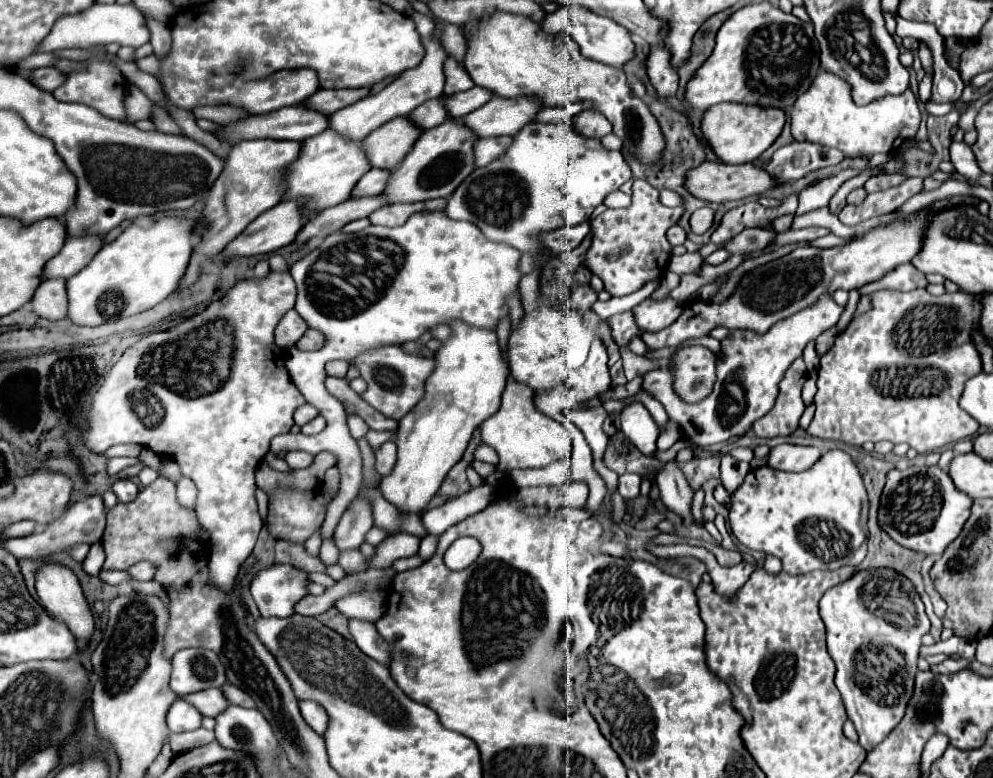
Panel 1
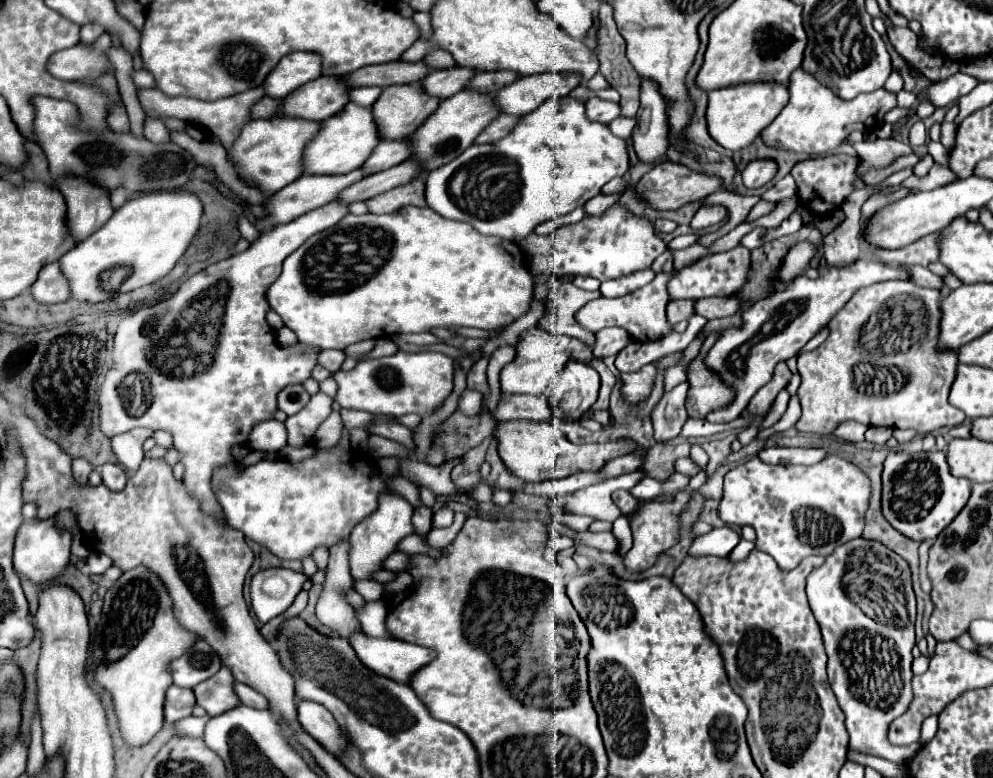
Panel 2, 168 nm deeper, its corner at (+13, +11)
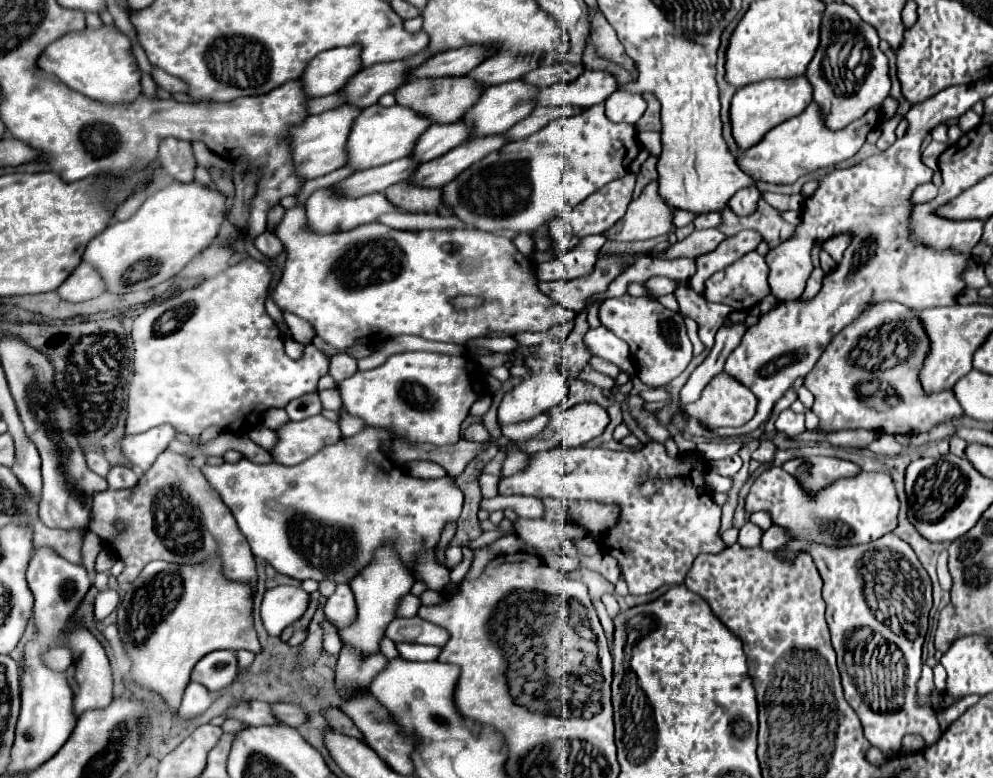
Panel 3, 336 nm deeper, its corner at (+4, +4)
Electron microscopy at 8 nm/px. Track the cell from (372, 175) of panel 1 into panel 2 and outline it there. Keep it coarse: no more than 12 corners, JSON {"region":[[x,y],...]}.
{"region":[[380,141],[362,165],[364,175],[408,159],[404,141]]}

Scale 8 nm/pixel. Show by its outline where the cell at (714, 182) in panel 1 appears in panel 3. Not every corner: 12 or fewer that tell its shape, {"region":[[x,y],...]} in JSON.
{"region":[[657,182],[601,236],[617,242],[671,232],[671,216]]}

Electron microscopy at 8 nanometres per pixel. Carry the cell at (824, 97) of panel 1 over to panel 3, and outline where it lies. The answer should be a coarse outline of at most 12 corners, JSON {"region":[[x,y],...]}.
{"region":[[821,108],[775,126],[737,164],[759,182],[793,184],[853,158],[877,108],[829,130]]}

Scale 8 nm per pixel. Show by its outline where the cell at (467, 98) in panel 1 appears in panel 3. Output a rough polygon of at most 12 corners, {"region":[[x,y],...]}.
{"region":[[583,62],[539,66],[523,80],[547,88],[573,82],[585,70]]}

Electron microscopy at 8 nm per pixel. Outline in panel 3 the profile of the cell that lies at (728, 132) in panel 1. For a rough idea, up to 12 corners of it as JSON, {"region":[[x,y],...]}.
{"region":[[805,76],[747,84],[731,126],[747,150],[813,100]]}

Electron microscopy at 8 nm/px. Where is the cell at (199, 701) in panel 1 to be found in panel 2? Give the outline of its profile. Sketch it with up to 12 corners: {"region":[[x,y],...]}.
{"region":[[222,667],[192,689],[210,717],[236,707],[232,673]]}

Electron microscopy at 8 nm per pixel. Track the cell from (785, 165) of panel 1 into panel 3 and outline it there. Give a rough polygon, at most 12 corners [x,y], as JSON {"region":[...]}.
{"region":[[743,188],[731,196],[729,208],[737,216],[749,216],[757,210],[761,192]]}

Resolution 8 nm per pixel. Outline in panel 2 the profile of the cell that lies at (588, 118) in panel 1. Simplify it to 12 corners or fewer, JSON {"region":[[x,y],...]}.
{"region":[[604,99],[586,101],[586,117],[610,123],[620,115],[620,105]]}

